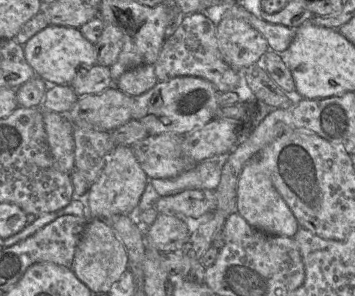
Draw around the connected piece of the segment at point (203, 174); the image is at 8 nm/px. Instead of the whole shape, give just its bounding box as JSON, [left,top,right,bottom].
[149,155,227,196]

